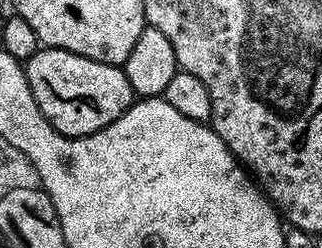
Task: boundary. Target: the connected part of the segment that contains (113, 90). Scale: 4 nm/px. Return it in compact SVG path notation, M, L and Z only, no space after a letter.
M56 47L36 51L32 59L26 60L27 90L37 101L41 113L51 122L53 129L72 139L82 135L92 135L105 129L117 117L121 117L136 102L135 90L129 85L129 77L125 77L122 66L114 67L108 63L98 63Z

